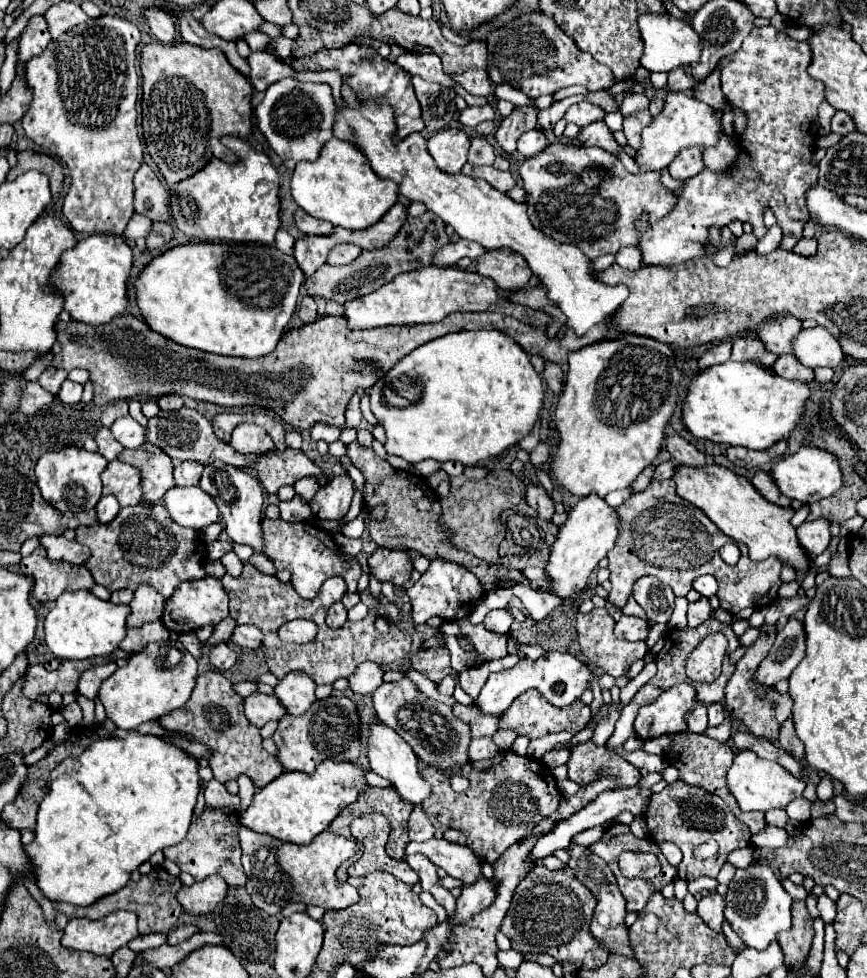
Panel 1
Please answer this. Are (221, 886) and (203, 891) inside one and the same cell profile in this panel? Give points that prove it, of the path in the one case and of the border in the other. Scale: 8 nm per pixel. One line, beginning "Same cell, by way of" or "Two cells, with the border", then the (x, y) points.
Same cell, by way of (212, 889)

